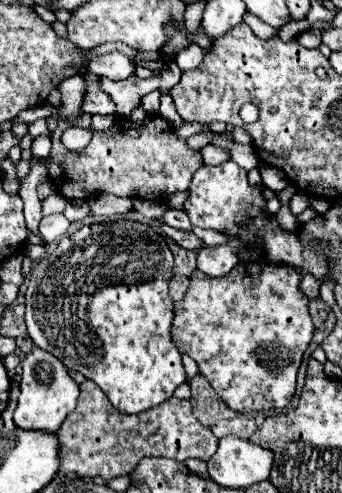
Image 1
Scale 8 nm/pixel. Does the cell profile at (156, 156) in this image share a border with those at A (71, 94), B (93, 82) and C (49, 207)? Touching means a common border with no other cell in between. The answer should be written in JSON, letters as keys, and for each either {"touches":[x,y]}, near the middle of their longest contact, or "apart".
{"A":{"touches":[69,118]},"B":{"touches":[87,112]},"C":{"touches":[62,196]}}

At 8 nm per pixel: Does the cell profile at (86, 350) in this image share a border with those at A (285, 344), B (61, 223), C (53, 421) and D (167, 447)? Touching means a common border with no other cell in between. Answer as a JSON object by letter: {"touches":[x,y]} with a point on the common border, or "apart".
{"A":{"touches":[170,331]},"B":{"touches":[60,238]},"C":{"touches":[53,356]},"D":{"touches":[117,408]}}

